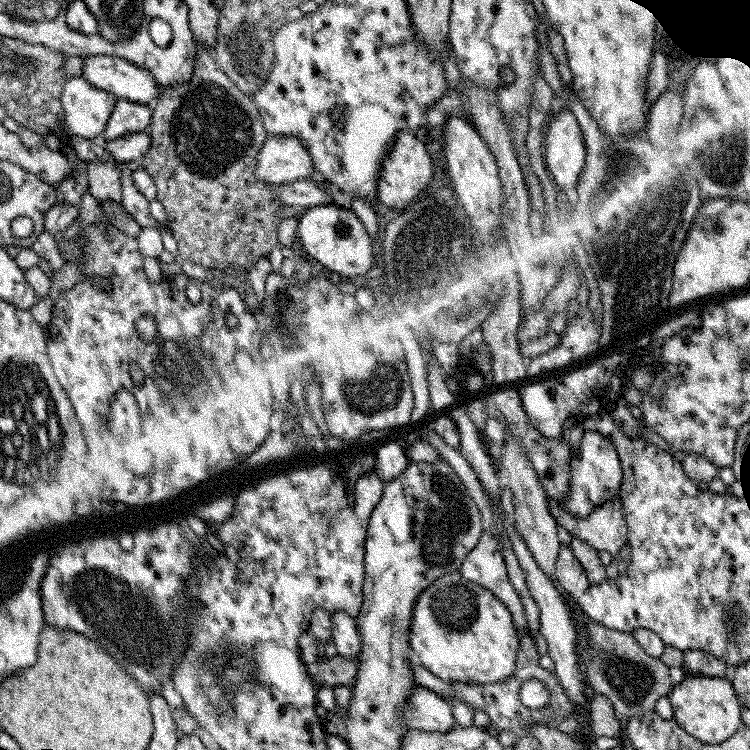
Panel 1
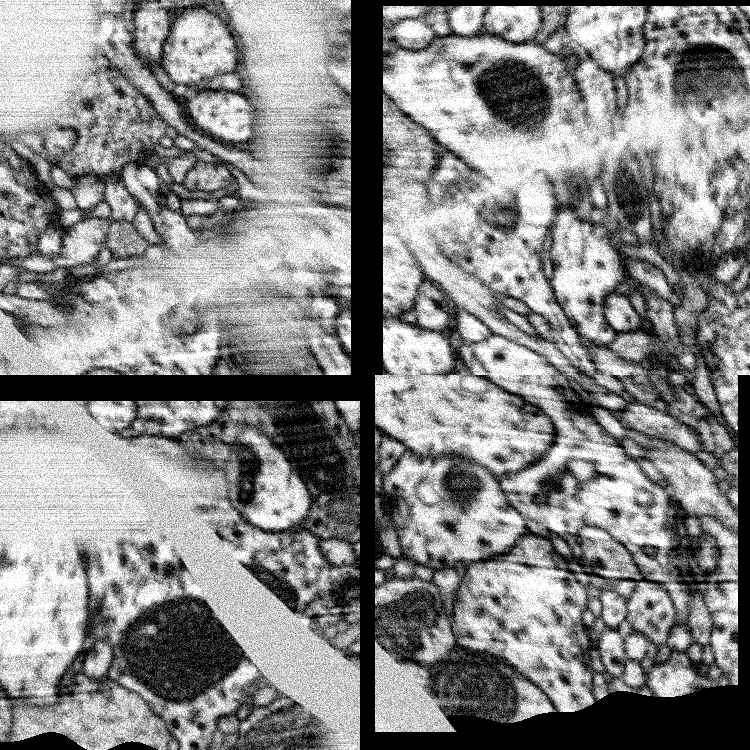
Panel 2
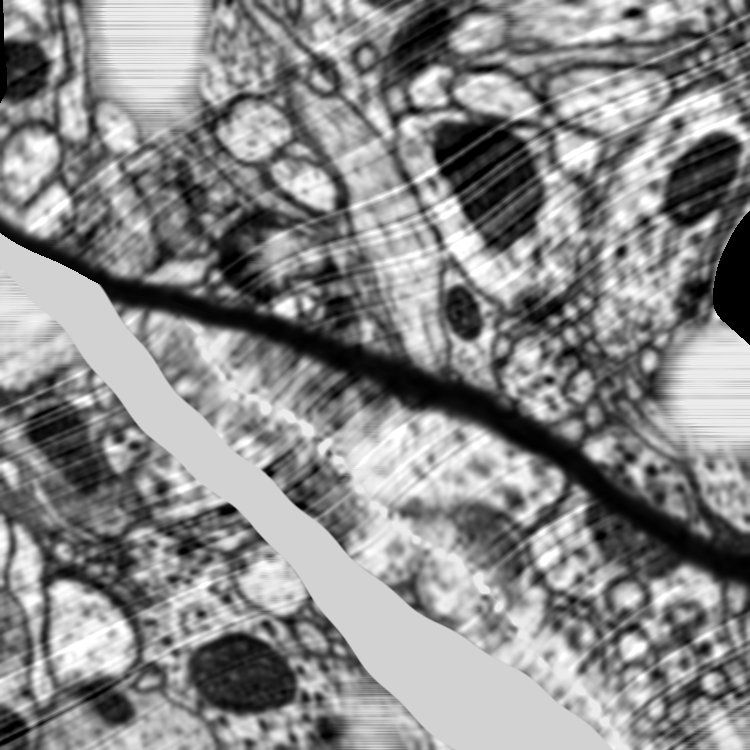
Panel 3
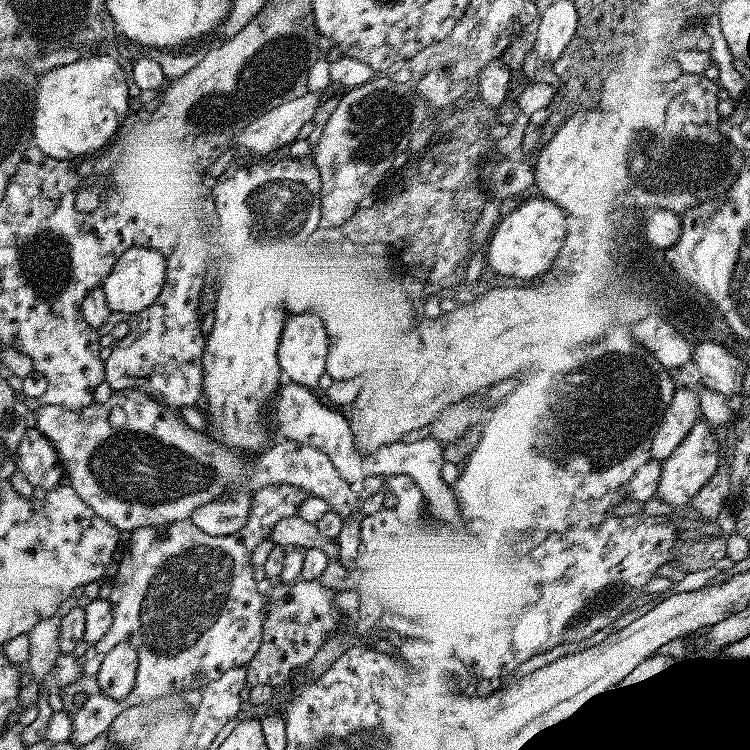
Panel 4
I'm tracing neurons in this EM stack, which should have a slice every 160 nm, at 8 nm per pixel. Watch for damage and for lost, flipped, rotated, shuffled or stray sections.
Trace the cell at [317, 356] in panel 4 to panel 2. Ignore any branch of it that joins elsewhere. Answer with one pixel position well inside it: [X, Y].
[416, 355]

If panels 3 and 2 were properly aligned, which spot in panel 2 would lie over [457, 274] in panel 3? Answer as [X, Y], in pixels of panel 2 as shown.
[466, 179]

